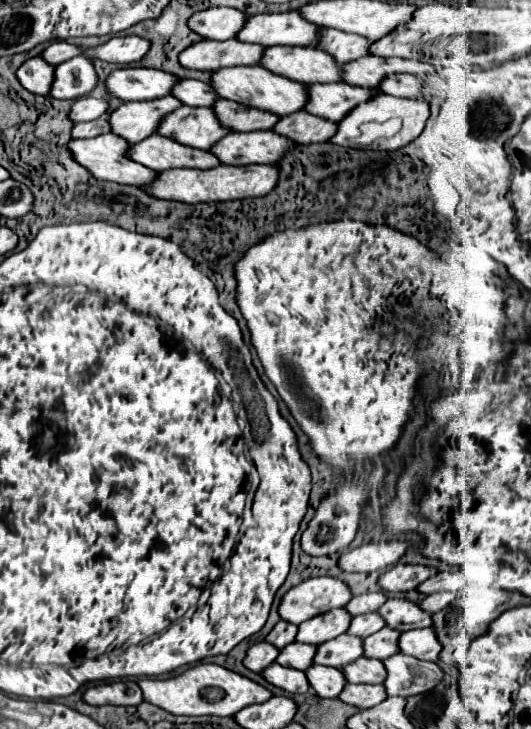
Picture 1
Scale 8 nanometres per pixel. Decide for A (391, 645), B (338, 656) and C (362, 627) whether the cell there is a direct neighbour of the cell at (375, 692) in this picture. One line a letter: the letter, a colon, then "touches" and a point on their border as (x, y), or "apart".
A: apart
B: apart
C: apart

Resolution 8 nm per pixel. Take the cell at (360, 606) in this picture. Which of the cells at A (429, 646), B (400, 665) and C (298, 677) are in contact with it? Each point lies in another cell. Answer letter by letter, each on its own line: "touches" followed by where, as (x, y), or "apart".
A: apart
B: apart
C: apart

